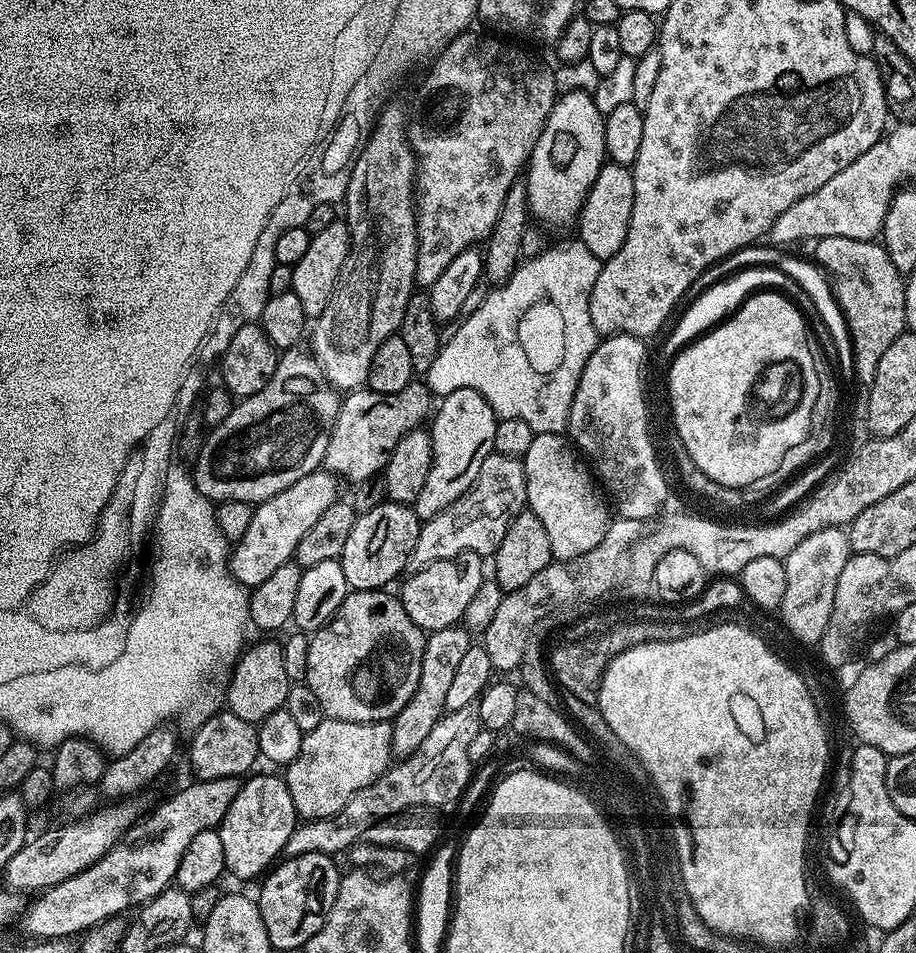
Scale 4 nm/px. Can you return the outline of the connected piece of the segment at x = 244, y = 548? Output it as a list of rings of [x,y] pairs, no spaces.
[[[317,470],[306,474],[306,478],[298,478],[294,486],[286,486],[282,494],[274,494],[274,498],[264,500],[255,505],[250,526],[240,541],[231,549],[231,572],[233,577],[248,590],[258,586],[258,582],[266,582],[266,577],[278,570],[278,566],[293,559],[298,542],[302,542],[302,534],[322,518],[322,513],[338,498],[336,492],[337,477],[328,470]]]

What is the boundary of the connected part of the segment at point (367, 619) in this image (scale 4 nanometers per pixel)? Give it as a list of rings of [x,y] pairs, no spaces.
[[[373,590],[371,592],[349,591],[348,596],[338,606],[338,610],[333,614],[329,624],[323,624],[316,632],[311,633],[309,642],[309,653],[306,657],[306,672],[304,680],[310,690],[318,698],[319,705],[322,706],[325,717],[330,720],[345,720],[346,722],[370,722],[371,720],[387,720],[389,722],[396,719],[396,715],[414,698],[414,690],[418,690],[418,678],[422,674],[422,656],[424,654],[424,642],[426,634],[414,622],[410,622],[410,614],[402,606],[402,602],[395,595],[392,596],[388,590]]]

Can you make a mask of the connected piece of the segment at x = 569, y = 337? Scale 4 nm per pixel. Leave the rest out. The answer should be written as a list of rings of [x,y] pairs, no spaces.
[[[579,242],[573,244],[573,248],[552,248],[549,252],[544,252],[541,256],[534,257],[533,260],[525,259],[520,267],[514,270],[514,274],[506,283],[493,287],[489,291],[488,296],[478,307],[478,310],[465,315],[459,321],[459,324],[461,323],[460,329],[448,341],[446,339],[443,341],[437,356],[434,358],[433,365],[430,366],[426,375],[428,391],[432,393],[433,397],[443,398],[459,388],[478,390],[478,394],[482,394],[482,398],[486,398],[486,402],[490,402],[494,414],[501,420],[518,418],[522,422],[526,422],[526,426],[530,426],[533,433],[563,433],[567,429],[570,406],[574,402],[574,394],[578,390],[578,382],[582,378],[582,370],[598,343],[598,333],[594,330],[594,322],[590,322],[590,294],[600,273],[600,265],[602,263],[598,258],[594,258],[594,254],[590,254],[590,250],[586,250],[583,244]]]

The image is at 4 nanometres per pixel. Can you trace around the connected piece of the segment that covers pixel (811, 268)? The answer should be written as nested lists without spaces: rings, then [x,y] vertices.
[[[749,246],[738,250],[734,254],[727,256],[725,260],[721,260],[715,265],[714,272],[717,277],[727,278],[734,276],[738,272],[743,272],[746,268],[776,268],[782,274],[786,274],[790,278],[794,278],[794,282],[798,282],[798,286],[802,286],[802,290],[806,290],[810,294],[810,298],[814,302],[814,306],[818,310],[818,314],[822,314],[822,322],[826,322],[826,330],[829,332],[830,344],[836,355],[836,364],[839,371],[842,372],[848,364],[854,367],[854,358],[852,357],[852,339],[850,338],[850,330],[846,326],[846,318],[842,314],[842,306],[838,306],[836,296],[832,292],[832,286],[828,282],[828,277],[811,259],[804,259],[797,254],[787,256],[787,251],[781,250],[776,246],[767,246],[768,248],[760,248],[764,246]]]

